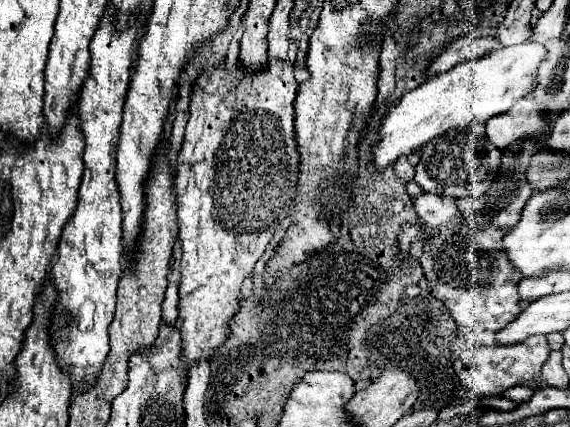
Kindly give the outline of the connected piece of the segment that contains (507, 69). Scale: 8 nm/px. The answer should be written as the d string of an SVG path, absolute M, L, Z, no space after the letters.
M520 43L514 47L496 49L476 61L464 61L404 93L398 103L388 105L388 113L380 119L378 141L372 145L374 169L382 173L400 157L422 149L430 139L452 127L464 129L470 123L486 123L490 117L510 111L514 101L524 97L534 87L538 63L544 59L546 49L542 45Z

